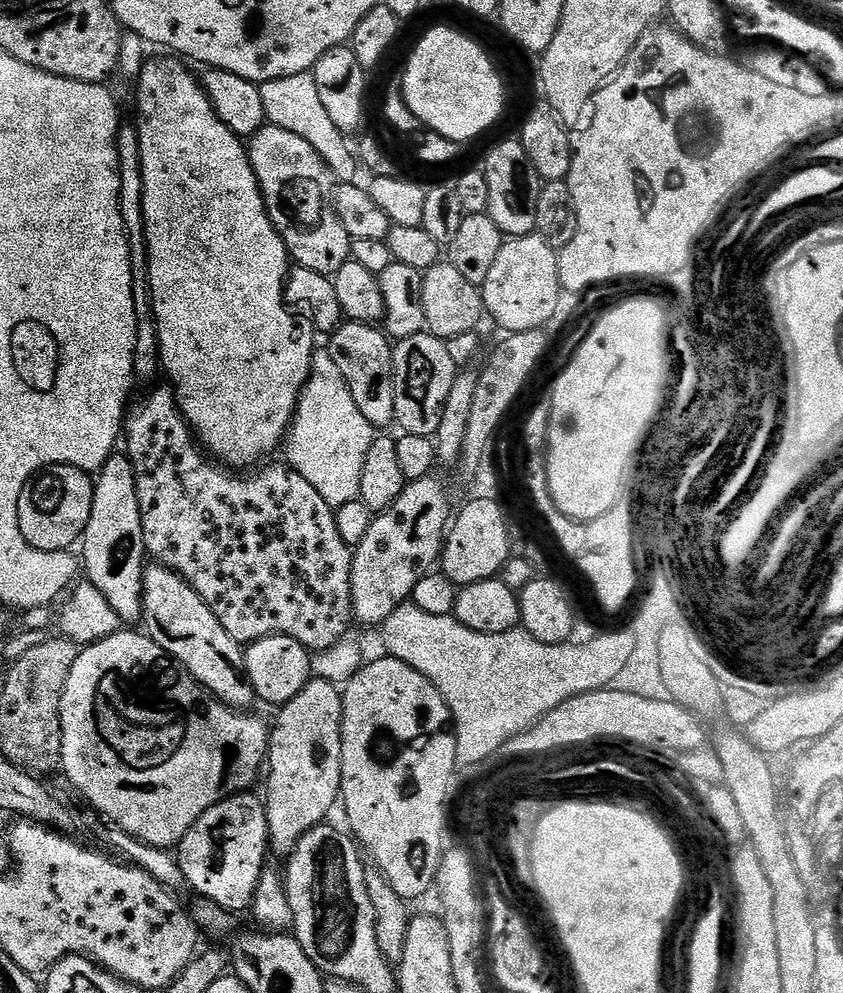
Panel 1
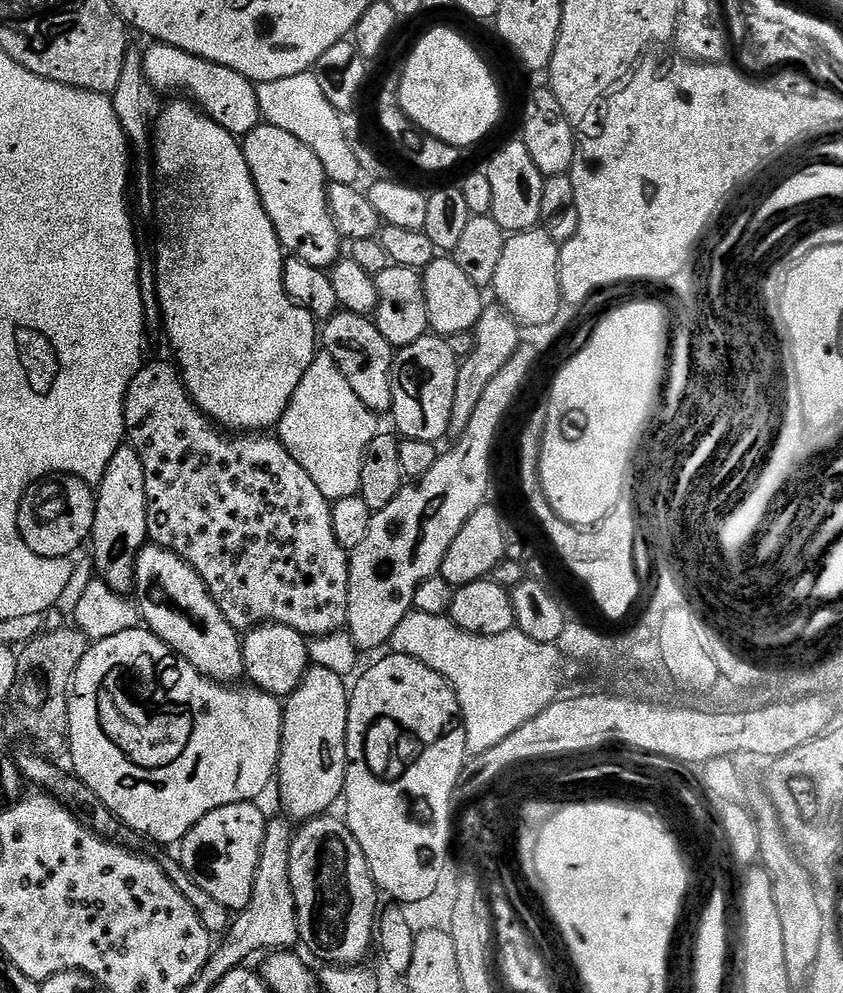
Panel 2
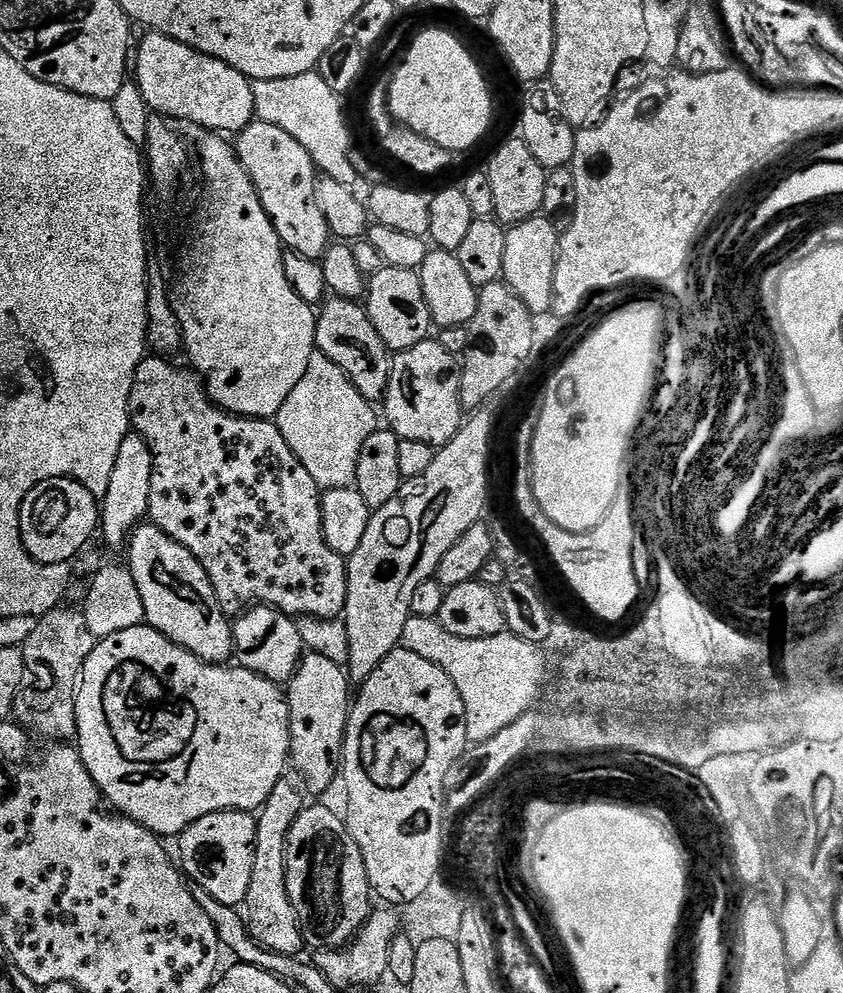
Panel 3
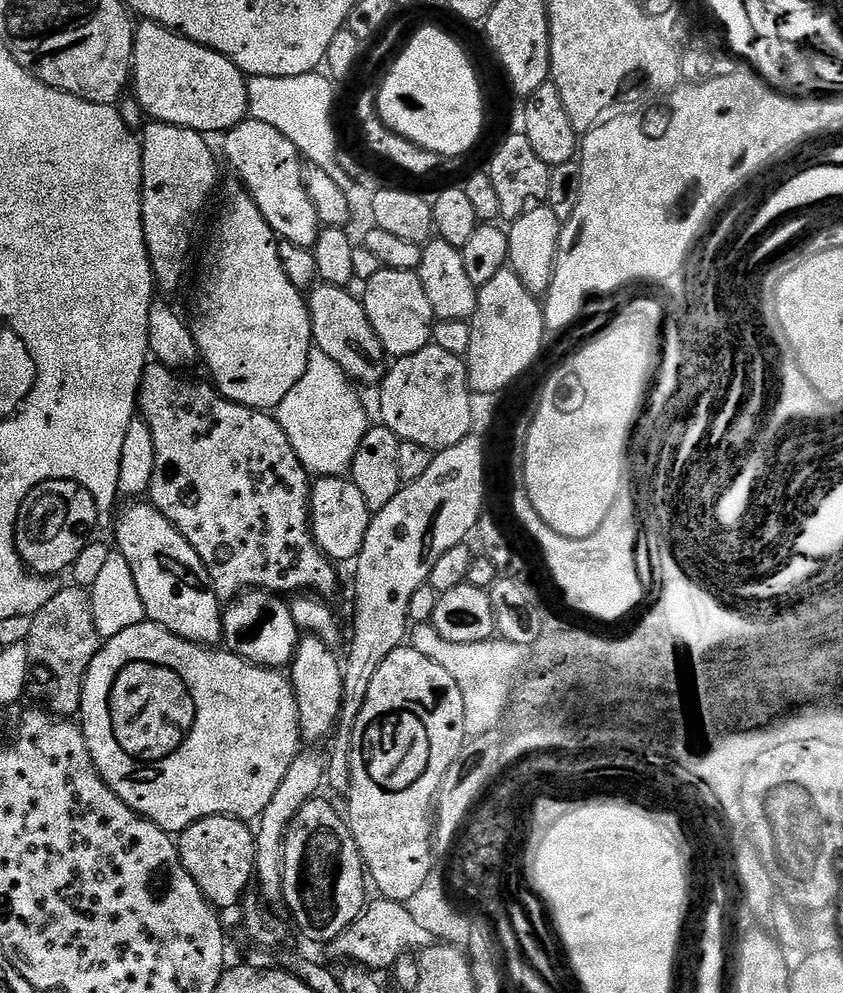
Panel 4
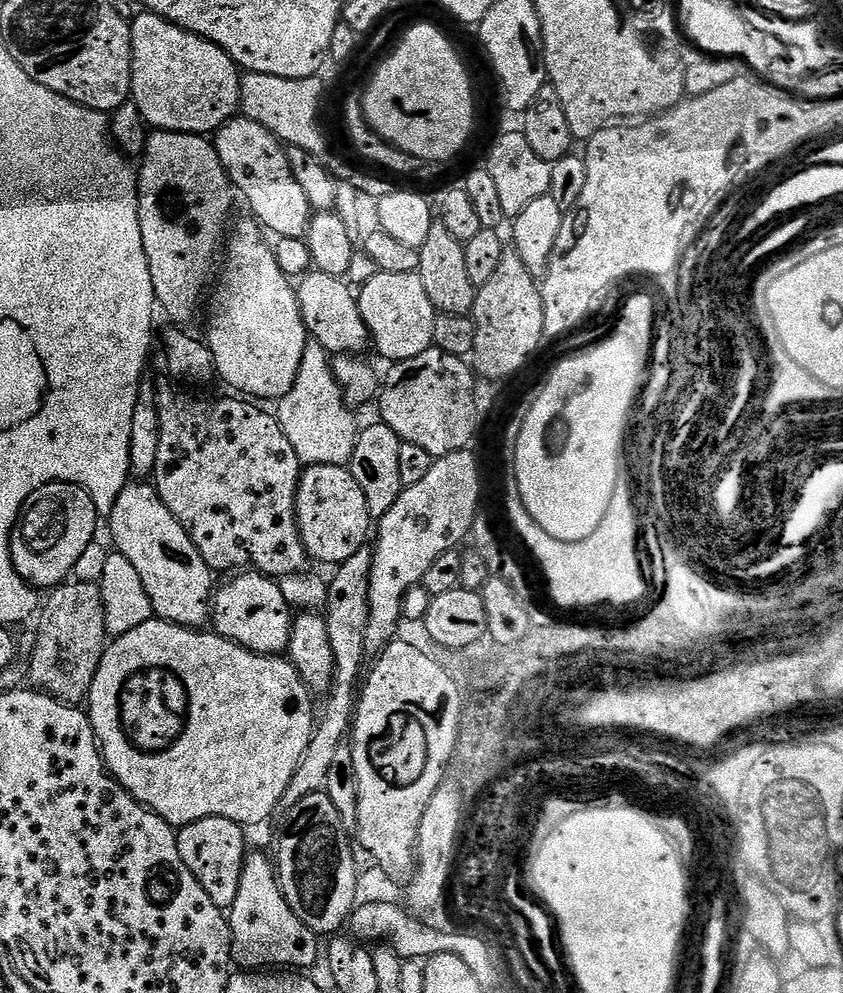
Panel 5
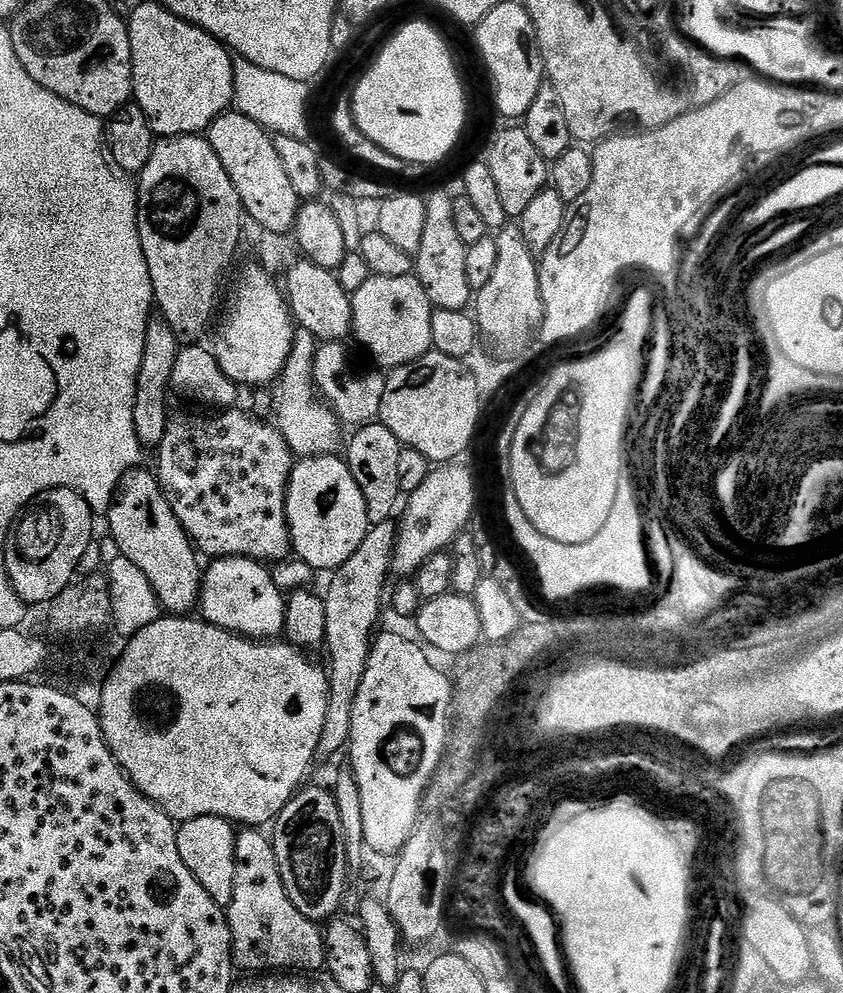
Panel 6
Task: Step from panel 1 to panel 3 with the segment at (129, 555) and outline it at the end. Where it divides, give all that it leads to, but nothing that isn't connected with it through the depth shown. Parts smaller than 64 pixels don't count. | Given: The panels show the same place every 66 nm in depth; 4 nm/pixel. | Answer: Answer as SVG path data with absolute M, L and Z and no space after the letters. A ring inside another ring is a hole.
M138 434L122 438L122 447L118 449L118 458L114 461L114 471L110 474L110 486L99 501L99 535L112 548L123 549L130 539L130 533L137 524L148 515L150 498L150 474L152 473L152 451L150 446Z

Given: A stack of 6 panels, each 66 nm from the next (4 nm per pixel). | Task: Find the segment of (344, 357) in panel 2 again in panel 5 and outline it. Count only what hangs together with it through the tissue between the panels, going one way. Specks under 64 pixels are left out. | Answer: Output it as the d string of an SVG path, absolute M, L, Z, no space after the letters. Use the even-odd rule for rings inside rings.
M313 270L295 285L295 289L309 337L317 340L329 354L364 354L362 352L370 348L368 327L360 313L360 302L347 279Z

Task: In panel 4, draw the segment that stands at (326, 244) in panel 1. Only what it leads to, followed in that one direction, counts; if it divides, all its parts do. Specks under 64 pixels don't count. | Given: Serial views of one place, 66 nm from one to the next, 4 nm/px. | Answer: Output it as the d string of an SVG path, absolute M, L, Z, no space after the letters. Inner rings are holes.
M251 118L223 133L222 140L224 156L236 171L237 178L244 183L241 184L243 191L251 196L258 210L262 210L262 218L266 218L277 237L294 242L294 246L315 249L322 225L314 210L314 202L310 202L310 194L306 194L302 182L304 164L294 142L290 142L286 134L278 134L274 126L266 126L266 122Z

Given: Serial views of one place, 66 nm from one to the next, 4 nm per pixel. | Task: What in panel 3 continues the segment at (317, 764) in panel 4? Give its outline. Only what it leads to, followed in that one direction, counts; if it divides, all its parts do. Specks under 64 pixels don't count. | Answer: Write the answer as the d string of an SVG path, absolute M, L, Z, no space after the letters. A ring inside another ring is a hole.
M291 779L280 780L278 786L274 786L274 790L270 790L270 798L266 798L264 805L258 809L258 815L256 816L256 845L254 846L254 870L250 870L250 890L246 890L243 907L245 909L248 908L248 916L246 912L248 933L260 947L283 956L299 957L303 953L300 951L305 951L306 945L304 935L300 929L300 923L298 922L298 914L294 910L294 902L290 902L290 890L286 886L286 854L288 853L288 835L294 826L296 815L304 811L306 801L304 801L305 793L302 791L301 785L295 779L292 779L293 781Z

